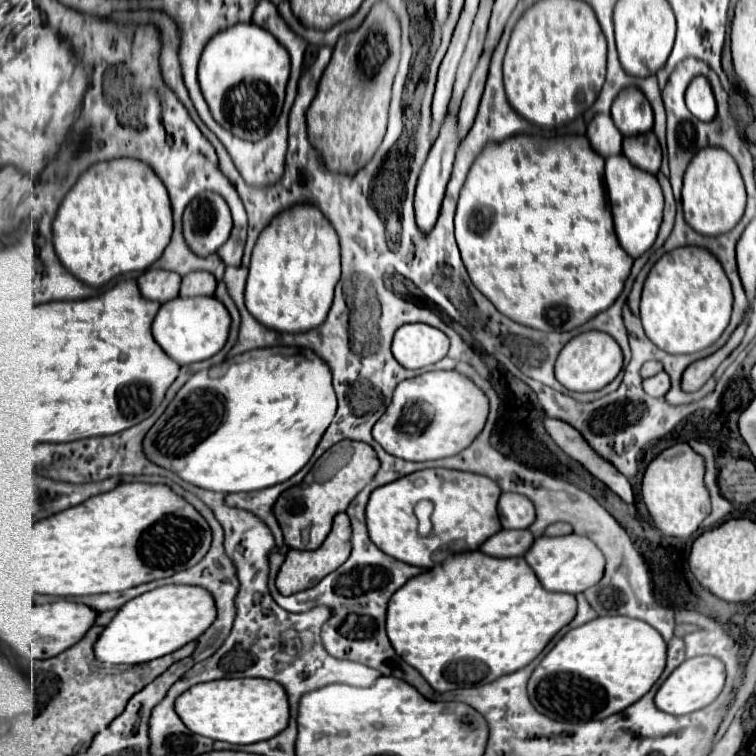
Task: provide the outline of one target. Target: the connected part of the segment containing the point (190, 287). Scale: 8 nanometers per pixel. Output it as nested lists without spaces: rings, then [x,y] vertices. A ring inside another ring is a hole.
[[[192,272],[182,278],[180,296],[214,296],[216,278],[210,272]]]

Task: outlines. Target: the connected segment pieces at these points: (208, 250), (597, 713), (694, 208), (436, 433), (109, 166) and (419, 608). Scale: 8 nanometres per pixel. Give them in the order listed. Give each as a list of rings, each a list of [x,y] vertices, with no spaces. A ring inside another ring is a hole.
[[[216,192],[196,196],[184,210],[184,238],[198,256],[214,254],[228,240],[230,230],[230,208]]]
[[[600,616],[572,628],[536,666],[528,694],[534,708],[560,722],[602,720],[640,700],[666,666],[666,642],[658,630],[628,616]]]
[[[706,146],[704,150],[700,150],[692,158],[684,174],[682,204],[684,218],[696,232],[716,236],[724,234],[726,230],[732,230],[732,226],[736,226],[736,222],[742,218],[746,206],[744,180],[740,176],[736,160],[726,150],[720,150],[716,146]]]
[[[456,370],[424,372],[396,386],[394,398],[374,424],[374,440],[402,460],[440,460],[466,450],[482,432],[488,418],[486,394]]]
[[[116,158],[90,166],[78,178],[62,200],[52,230],[56,254],[66,270],[88,286],[102,286],[118,274],[146,270],[160,258],[172,236],[172,206],[162,180],[148,164],[134,158]]]
[[[476,550],[450,556],[396,590],[388,604],[386,632],[400,658],[414,666],[436,692],[448,692],[488,684],[528,666],[574,616],[576,598],[544,590],[524,558],[494,558]]]

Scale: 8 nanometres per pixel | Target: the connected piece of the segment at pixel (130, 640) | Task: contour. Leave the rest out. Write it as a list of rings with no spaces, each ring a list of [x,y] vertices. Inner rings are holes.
[[[168,584],[126,602],[100,634],[94,646],[94,654],[102,664],[150,662],[200,638],[214,620],[216,604],[208,590],[202,586]]]

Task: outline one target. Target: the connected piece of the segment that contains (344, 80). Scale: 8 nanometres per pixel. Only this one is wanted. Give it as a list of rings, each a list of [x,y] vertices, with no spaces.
[[[376,2],[360,28],[338,38],[332,60],[320,78],[318,94],[306,114],[308,138],[320,150],[328,170],[354,176],[372,160],[386,134],[398,60],[400,24],[398,16],[386,2]]]

